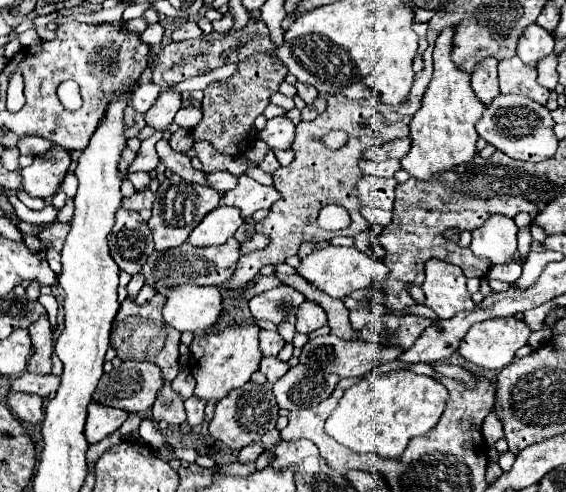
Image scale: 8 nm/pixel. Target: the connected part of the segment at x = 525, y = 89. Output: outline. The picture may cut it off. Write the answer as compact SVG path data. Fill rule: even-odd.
M517 56L501 60L499 66L499 90L503 94L523 94L533 98L539 104L547 104L549 90L537 84L537 70L535 62L525 64Z

